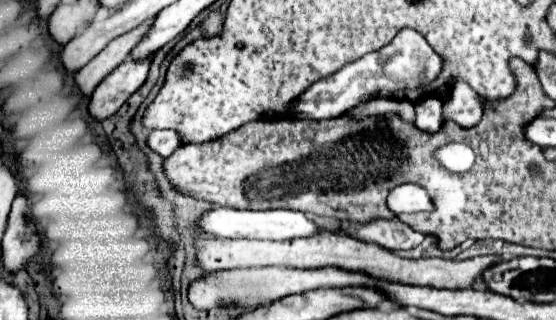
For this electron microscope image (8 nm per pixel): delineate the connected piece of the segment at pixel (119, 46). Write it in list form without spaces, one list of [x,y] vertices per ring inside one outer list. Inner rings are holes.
[[[154,17],[144,21],[142,25],[138,25],[136,29],[112,39],[88,65],[84,65],[78,73],[76,73],[76,85],[80,87],[80,91],[90,97],[92,89],[108,75],[112,73],[112,69],[116,69],[116,65],[120,65],[120,61],[126,61],[132,53],[132,49],[146,37],[146,33],[150,31],[154,23]]]

